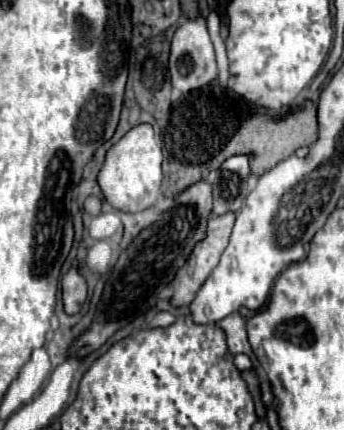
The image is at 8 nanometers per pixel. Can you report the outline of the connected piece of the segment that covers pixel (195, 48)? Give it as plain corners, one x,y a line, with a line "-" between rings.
205,18
185,20
171,40
171,56
169,56
169,74
171,74
171,86
179,92
191,92
197,88
203,88
211,84
217,78
217,62
213,44
205,26

